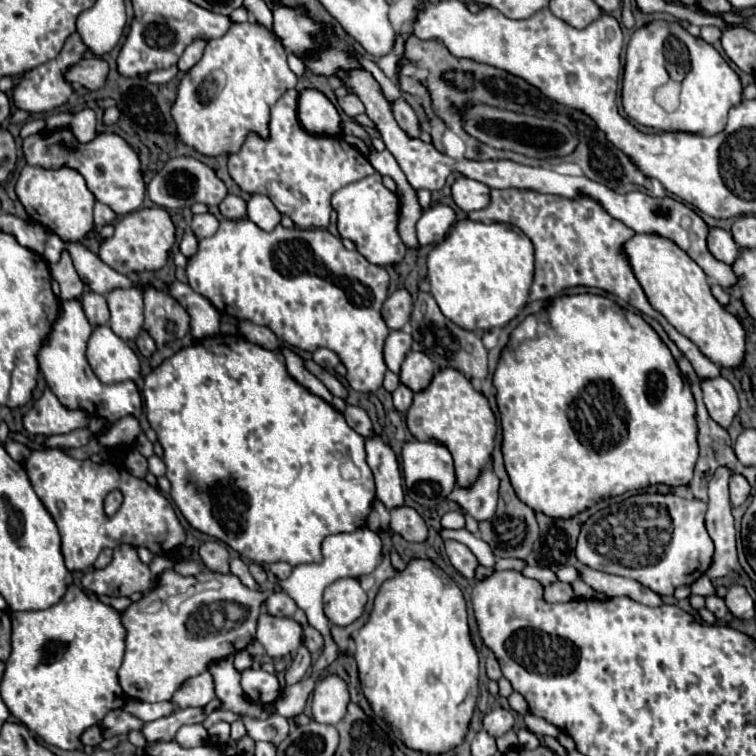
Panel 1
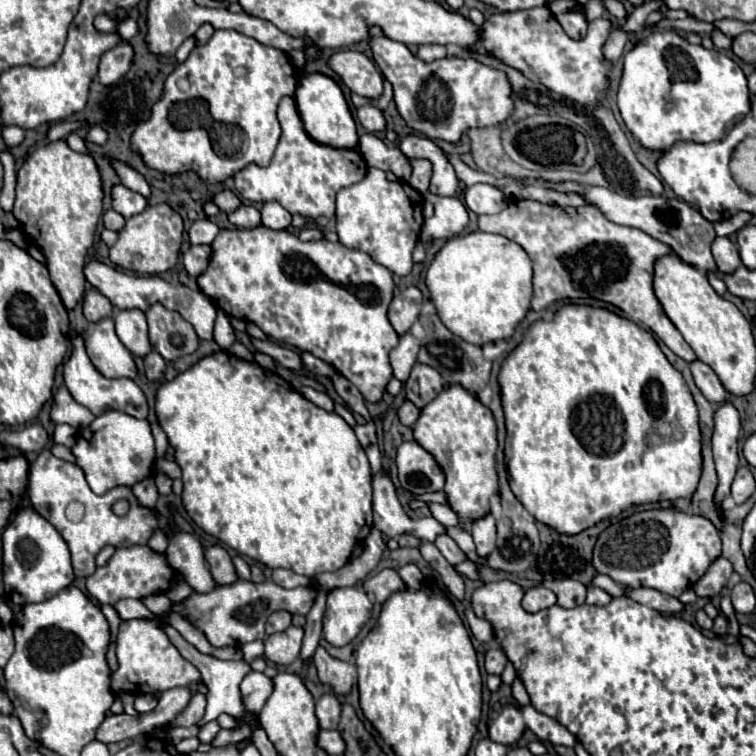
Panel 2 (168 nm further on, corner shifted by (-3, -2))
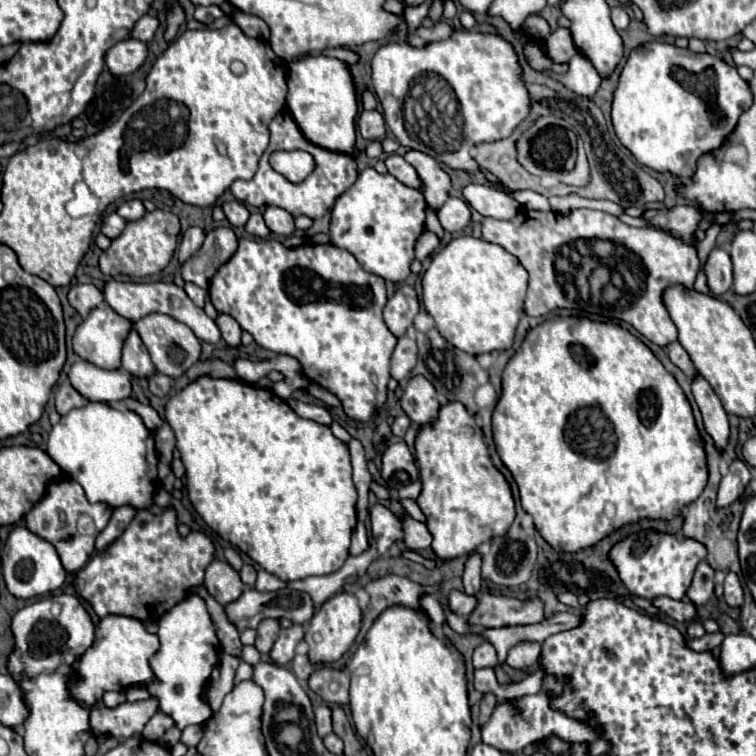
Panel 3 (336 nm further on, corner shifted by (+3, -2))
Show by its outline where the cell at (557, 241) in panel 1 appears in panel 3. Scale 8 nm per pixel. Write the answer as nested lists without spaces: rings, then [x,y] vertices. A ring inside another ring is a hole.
[[[576,209],[570,215],[558,215],[552,225],[540,225],[536,217],[528,217],[524,211],[512,221],[498,221],[486,217],[482,223],[482,237],[488,243],[496,243],[522,263],[528,271],[528,293],[524,301],[524,313],[532,317],[546,315],[554,309],[578,309],[608,319],[618,319],[630,323],[640,335],[648,341],[664,347],[676,341],[676,325],[662,301],[666,289],[674,285],[684,285],[686,289],[694,287],[700,259],[696,245],[684,243],[658,229],[638,229],[622,223],[618,217],[594,209]]]

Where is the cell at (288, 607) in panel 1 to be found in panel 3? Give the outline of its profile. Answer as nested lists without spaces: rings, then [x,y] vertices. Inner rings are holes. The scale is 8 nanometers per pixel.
[[[264,619],[264,621],[260,621],[254,647],[256,647],[262,655],[268,655],[270,649],[272,649],[272,645],[274,645],[274,641],[278,639],[278,631],[280,631],[280,625],[278,625],[276,619]]]

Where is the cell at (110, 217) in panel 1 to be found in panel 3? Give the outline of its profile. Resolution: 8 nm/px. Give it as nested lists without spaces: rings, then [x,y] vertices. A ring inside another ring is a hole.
[[[110,213],[110,215],[104,219],[100,231],[102,231],[108,239],[116,239],[116,237],[124,231],[124,227],[126,227],[126,221],[124,221],[118,213]]]

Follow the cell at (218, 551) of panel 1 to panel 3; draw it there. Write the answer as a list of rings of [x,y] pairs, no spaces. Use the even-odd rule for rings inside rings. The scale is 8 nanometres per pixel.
[[[212,561],[208,565],[204,587],[220,605],[236,601],[244,591],[238,571],[234,571],[226,561]]]

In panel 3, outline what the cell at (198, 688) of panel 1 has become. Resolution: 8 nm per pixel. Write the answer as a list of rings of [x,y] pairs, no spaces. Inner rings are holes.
[[[156,699],[120,703],[118,707],[94,707],[90,711],[90,727],[94,735],[112,735],[116,739],[128,739],[142,733],[148,719],[156,713]]]

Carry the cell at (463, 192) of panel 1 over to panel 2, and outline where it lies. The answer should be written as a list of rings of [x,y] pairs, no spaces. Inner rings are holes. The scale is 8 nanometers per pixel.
[[[472,185],[466,189],[464,193],[464,203],[470,211],[474,211],[476,215],[486,215],[486,213],[498,213],[502,209],[506,209],[506,195],[496,189],[494,185]]]

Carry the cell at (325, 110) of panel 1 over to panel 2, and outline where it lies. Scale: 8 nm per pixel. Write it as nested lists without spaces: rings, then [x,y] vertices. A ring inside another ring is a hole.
[[[310,73],[306,75],[294,95],[300,119],[304,123],[306,133],[322,143],[322,145],[330,145],[330,147],[338,147],[338,149],[354,149],[358,143],[358,133],[356,133],[356,123],[352,119],[352,113],[348,109],[348,103],[338,87],[338,83],[326,75],[320,73]]]

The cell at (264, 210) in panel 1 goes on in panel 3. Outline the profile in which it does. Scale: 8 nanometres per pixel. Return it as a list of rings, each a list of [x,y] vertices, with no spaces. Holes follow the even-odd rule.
[[[268,207],[264,211],[264,221],[266,221],[268,229],[272,233],[280,235],[280,237],[288,237],[288,235],[292,235],[296,231],[294,217],[288,211],[280,209],[280,207]]]

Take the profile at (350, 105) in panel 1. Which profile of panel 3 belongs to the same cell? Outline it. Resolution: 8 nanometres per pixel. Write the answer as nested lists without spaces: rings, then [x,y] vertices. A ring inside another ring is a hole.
[[[362,111],[358,117],[358,129],[364,139],[382,141],[386,135],[384,117],[378,111]]]

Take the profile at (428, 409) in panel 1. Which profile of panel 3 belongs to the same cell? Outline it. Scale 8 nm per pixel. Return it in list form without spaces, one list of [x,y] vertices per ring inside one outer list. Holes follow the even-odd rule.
[[[446,403],[432,427],[420,427],[416,437],[416,459],[422,491],[416,499],[432,533],[436,559],[452,561],[476,551],[482,543],[508,533],[516,509],[506,477],[494,467],[480,427],[462,403]]]

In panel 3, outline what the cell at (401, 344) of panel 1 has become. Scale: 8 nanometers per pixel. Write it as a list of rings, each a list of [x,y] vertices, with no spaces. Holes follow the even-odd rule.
[[[400,337],[398,345],[394,349],[392,355],[392,377],[396,381],[402,381],[410,375],[410,371],[414,369],[418,359],[418,349],[416,349],[416,341],[412,341],[410,337]]]

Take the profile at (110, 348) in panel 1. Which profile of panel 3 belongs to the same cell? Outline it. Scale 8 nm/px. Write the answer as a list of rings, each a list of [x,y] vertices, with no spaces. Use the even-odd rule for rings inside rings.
[[[102,303],[100,307],[94,307],[90,315],[76,327],[72,337],[72,349],[76,355],[80,355],[84,361],[100,367],[100,369],[120,369],[120,357],[122,357],[122,345],[132,331],[132,321],[120,317],[108,303]]]

